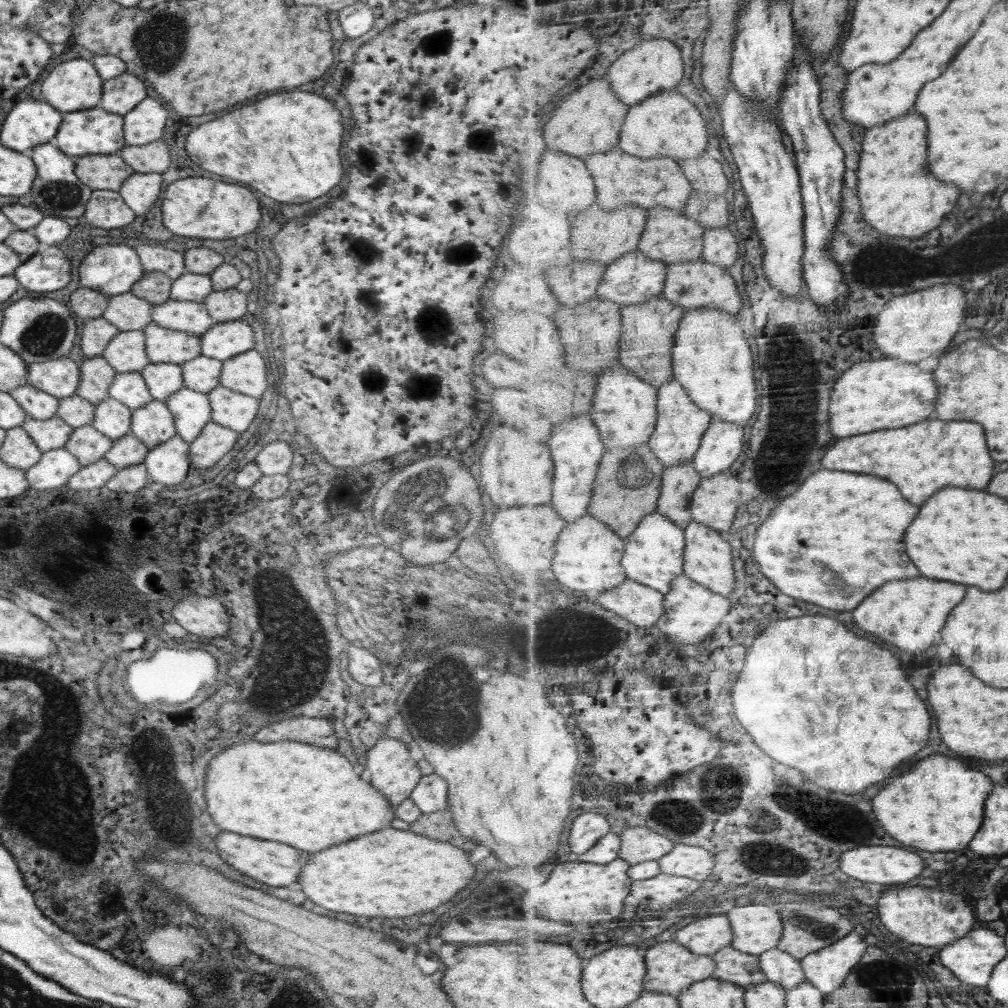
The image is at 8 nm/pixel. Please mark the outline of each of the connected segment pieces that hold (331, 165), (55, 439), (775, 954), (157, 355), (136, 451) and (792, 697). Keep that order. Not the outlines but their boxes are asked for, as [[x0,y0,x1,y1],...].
[[186,90,342,204],[21,415,73,452],[761,947,807,990],[143,322,200,365],[103,432,149,469],[734,614,932,792]]

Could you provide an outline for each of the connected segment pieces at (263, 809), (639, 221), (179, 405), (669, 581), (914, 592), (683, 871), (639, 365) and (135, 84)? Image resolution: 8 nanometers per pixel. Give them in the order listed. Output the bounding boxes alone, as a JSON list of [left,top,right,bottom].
[[205,718,395,853],[574,204,648,264],[165,387,211,443],[623,510,687,594],[854,576,968,652],[660,843,716,882],[622,294,688,388],[97,72,147,116]]

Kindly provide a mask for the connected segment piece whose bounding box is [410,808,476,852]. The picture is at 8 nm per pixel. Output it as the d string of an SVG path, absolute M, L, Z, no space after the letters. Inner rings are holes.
M448 808L431 814L422 813L418 820L410 823L410 831L440 840L440 842L448 842L448 844L458 846L458 848L462 848L466 852L472 852L476 848L476 844L460 835L453 818L454 816L449 812Z

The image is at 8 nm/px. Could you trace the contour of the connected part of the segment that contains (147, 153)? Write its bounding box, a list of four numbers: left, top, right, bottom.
[118,139,170,175]

